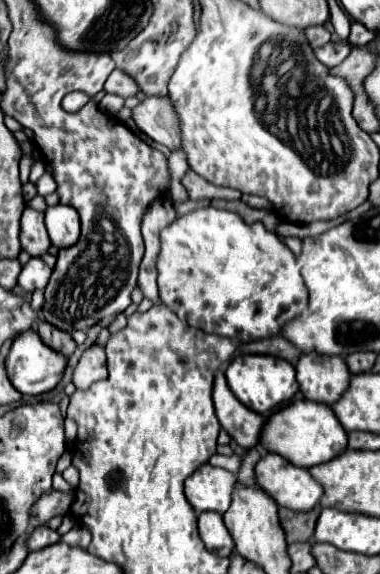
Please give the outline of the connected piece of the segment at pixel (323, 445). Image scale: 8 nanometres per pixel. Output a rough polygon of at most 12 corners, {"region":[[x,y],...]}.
{"region":[[331,406],[277,410],[261,444],[311,468],[347,448]]}

